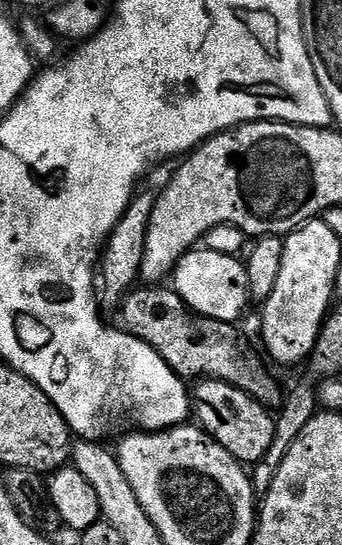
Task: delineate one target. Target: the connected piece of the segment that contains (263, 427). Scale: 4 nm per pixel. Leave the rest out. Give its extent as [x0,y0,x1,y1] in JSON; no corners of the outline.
[190,379,276,466]

